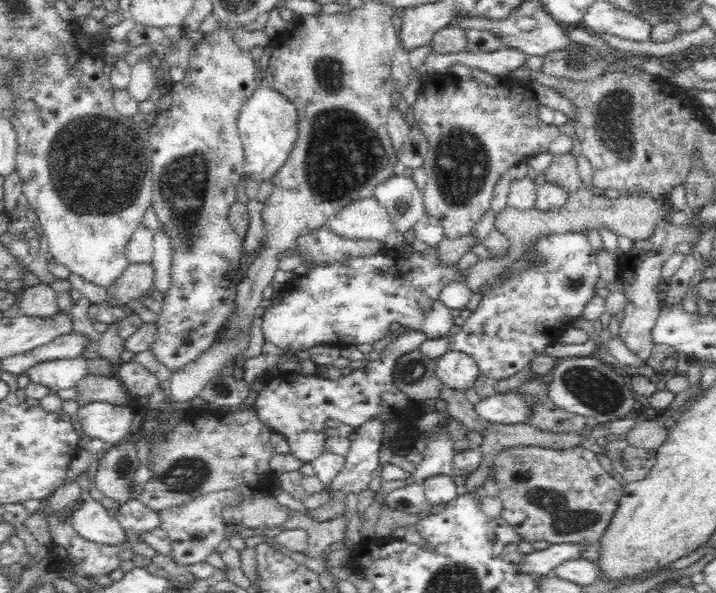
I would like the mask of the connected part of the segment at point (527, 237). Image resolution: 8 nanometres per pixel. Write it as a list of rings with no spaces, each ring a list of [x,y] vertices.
[[[585,186],[570,193],[562,208],[552,211],[541,212],[534,208],[519,210],[508,205],[494,216],[493,228],[499,230],[510,241],[509,254],[503,258],[480,259],[475,266],[472,266],[466,272],[464,282],[472,292],[477,292],[488,280],[492,280],[501,274],[506,267],[510,267],[514,262],[520,260],[525,251],[532,245],[532,242],[538,238],[544,238],[547,242],[556,234],[584,233],[586,230],[600,232],[604,229],[613,232],[618,237],[625,236],[632,241],[637,241],[649,237],[658,222],[669,218],[672,212],[674,210],[669,200],[656,201],[648,195],[641,195],[637,198],[622,196],[618,200],[610,200],[601,195],[595,196]]]

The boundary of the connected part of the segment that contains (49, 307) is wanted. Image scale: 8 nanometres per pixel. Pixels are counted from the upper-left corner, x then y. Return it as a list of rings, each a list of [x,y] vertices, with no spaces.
[[[49,284],[25,287],[21,293],[18,298],[21,314],[54,318],[60,312],[56,302],[58,294]]]

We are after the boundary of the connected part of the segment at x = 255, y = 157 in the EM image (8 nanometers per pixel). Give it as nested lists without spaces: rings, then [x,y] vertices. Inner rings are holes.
[[[260,84],[238,114],[238,129],[245,149],[245,176],[261,183],[272,180],[286,163],[298,138],[298,115],[294,104],[283,94]]]

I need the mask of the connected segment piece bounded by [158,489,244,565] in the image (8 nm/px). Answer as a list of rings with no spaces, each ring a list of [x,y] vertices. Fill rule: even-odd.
[[[224,490],[214,492],[206,496],[198,496],[196,500],[190,500],[182,506],[172,506],[168,510],[162,510],[160,513],[160,527],[166,529],[166,534],[170,537],[174,556],[172,560],[179,565],[196,564],[204,562],[216,552],[216,548],[222,544],[225,539],[224,519],[221,515],[221,509],[228,506],[230,502],[244,502],[244,493],[236,490]]]

